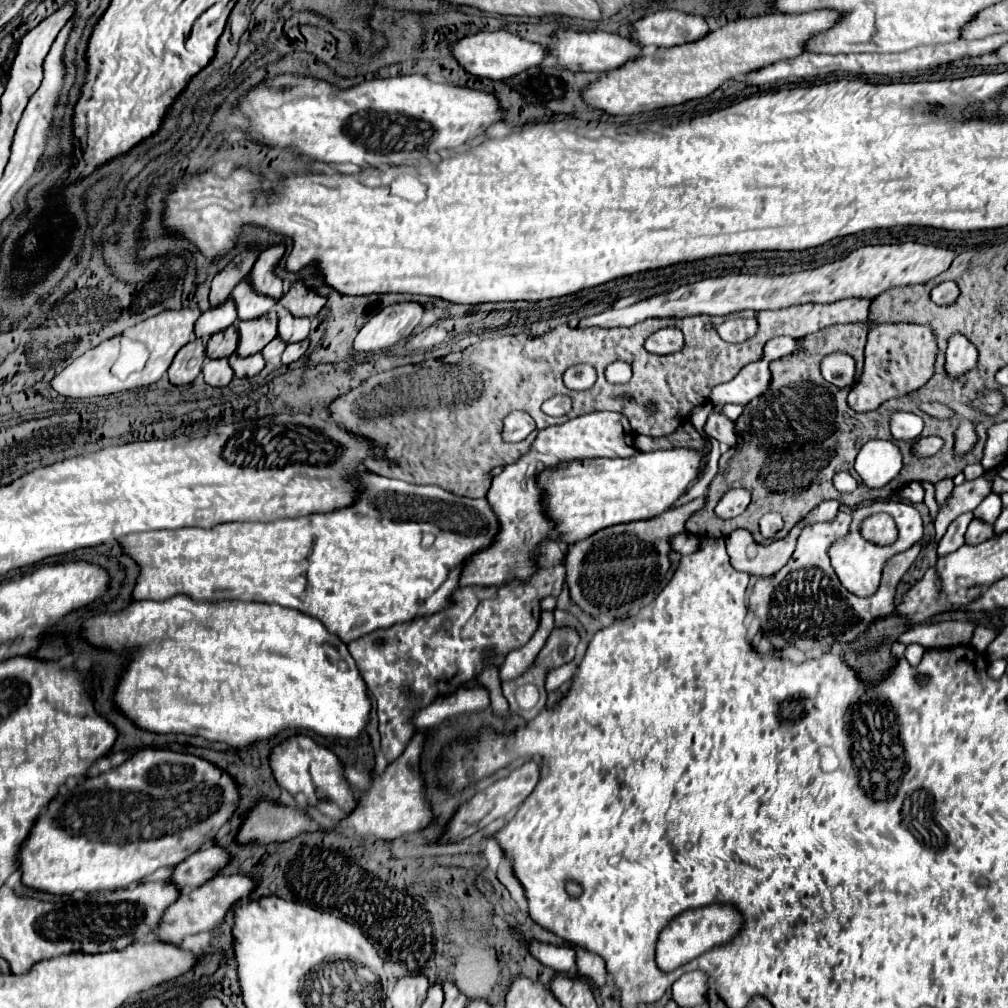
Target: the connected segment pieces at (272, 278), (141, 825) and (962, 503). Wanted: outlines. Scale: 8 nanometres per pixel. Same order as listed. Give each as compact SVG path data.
M272 246L272 248L264 250L248 276L252 288L258 294L270 296L274 300L278 300L282 296L282 280L272 272L274 266L278 264L278 260L282 258L282 254L284 254L282 246Z
M144 748L134 752L118 768L102 772L94 778L72 782L72 786L64 786L64 796L54 798L48 806L44 806L40 818L36 818L28 838L24 840L24 846L20 848L18 870L22 872L22 884L48 894L64 896L72 894L74 890L94 892L128 888L124 886L136 884L146 874L151 875L145 877L140 884L168 882L173 870L173 867L168 866L182 862L194 854L200 844L212 840L218 828L228 822L238 806L238 788L226 772L208 760L190 754L168 752L172 750Z
M990 476L976 478L972 482L964 482L962 486L954 486L946 502L938 508L936 514L936 540L940 540L948 528L948 524L964 514L966 510L974 510L986 494L990 494Z

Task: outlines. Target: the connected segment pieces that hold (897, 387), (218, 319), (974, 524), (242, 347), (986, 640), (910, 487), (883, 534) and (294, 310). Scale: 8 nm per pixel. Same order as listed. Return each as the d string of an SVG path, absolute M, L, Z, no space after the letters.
M874 324L868 328L868 358L864 374L848 394L848 406L856 412L876 410L882 402L910 394L924 386L934 374L934 360L938 354L936 334L924 324Z
M228 300L222 306L204 312L198 320L196 320L196 338L208 340L210 334L216 334L220 330L226 330L228 326L232 326L236 322L236 308L234 302Z
M974 518L968 526L968 532L966 532L966 544L980 544L992 536L994 536L994 526L984 520Z
M268 312L256 320L248 320L248 322L240 322L238 330L240 330L240 342L236 348L238 356L252 356L262 352L262 348L272 342L278 334L278 316L274 312Z
M981 625L974 631L971 646L980 652L984 652L996 636L997 632L994 628Z
M911 482L898 492L898 495L902 499L910 501L912 504L921 503L924 499L924 489L918 482Z
M872 514L860 524L860 534L872 544L888 546L894 544L898 538L898 530L894 520L888 514Z
M302 282L292 284L292 288L288 290L288 294L284 294L278 304L282 304L286 310L290 310L292 316L296 318L314 318L320 308L326 304L326 298L318 296L316 292L310 292Z

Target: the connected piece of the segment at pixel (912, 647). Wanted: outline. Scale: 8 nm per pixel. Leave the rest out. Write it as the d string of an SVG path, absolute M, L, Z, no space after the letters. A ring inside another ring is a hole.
M908 644L908 648L906 648L906 660L910 662L910 665L916 667L920 664L920 660L922 660L922 654L924 654L924 646L920 646L920 644Z

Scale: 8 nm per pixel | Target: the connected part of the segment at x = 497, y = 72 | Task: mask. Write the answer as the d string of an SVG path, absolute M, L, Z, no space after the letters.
M508 30L476 32L470 36L464 36L452 44L450 52L466 72L480 76L480 78L490 78L490 80L502 80L502 78L516 76L532 66L540 66L542 60L548 56L548 50L542 44L526 42L520 36L510 34Z

